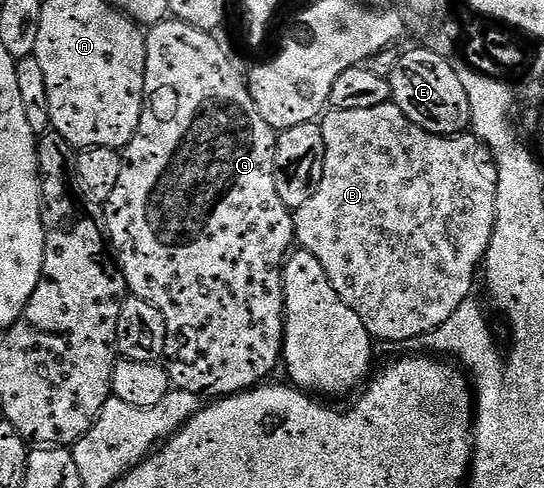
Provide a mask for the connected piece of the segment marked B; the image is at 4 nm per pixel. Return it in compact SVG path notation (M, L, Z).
M387 103L380 107L367 107L360 111L340 111L330 109L321 118L324 131L324 179L320 183L318 193L304 203L293 214L294 235L297 244L323 265L332 287L336 287L336 295L360 315L360 323L368 327L370 336L375 342L410 341L413 337L425 338L433 329L439 329L452 316L452 311L460 307L460 303L471 300L474 289L474 276L479 276L480 266L486 260L486 252L492 239L492 231L496 223L496 191L498 190L498 165L494 162L494 154L489 145L480 138L463 131L457 135L443 135L424 131L400 107Z

